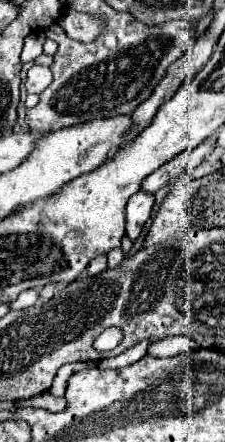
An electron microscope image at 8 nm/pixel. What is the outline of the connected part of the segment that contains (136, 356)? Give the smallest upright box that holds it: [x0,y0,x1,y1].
[98,342,152,369]

